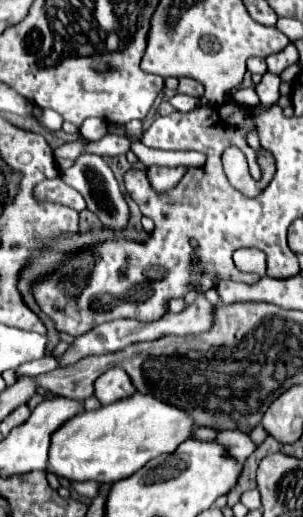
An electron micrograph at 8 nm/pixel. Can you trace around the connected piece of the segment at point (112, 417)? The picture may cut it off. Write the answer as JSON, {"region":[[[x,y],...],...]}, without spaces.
{"region":[[[134,392],[124,400],[82,412],[56,430],[52,434],[48,470],[66,480],[112,484],[132,476],[160,454],[172,454],[184,440],[192,438],[196,428],[198,426],[186,410],[158,400],[150,392]]]}

